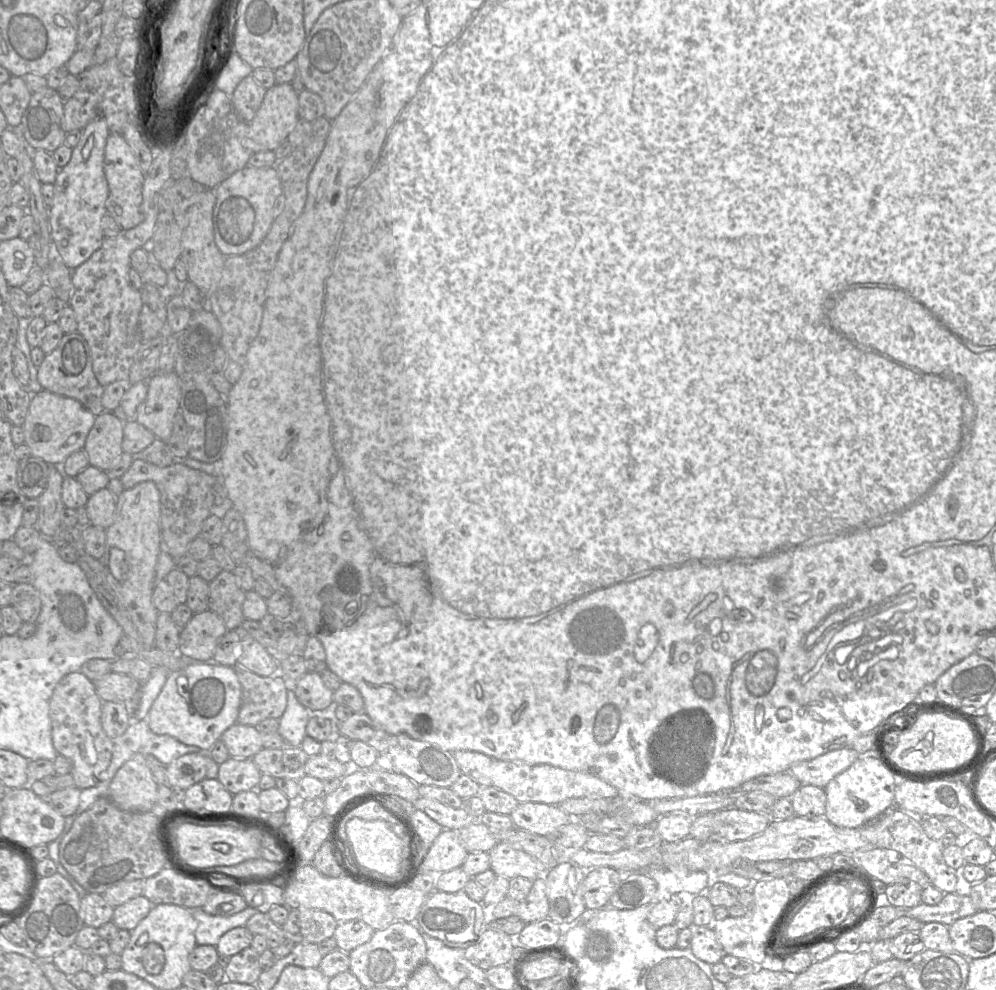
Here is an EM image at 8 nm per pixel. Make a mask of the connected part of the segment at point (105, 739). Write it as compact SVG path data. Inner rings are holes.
M81 672L64 676L53 690L49 714L52 723L53 745L58 754L72 762L75 787L80 790L96 786L104 778L113 754L113 741L101 725L103 701L97 695L93 681Z

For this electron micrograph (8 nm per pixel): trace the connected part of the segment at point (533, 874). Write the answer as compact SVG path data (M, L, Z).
M499 842L489 854L490 869L497 876L508 879L524 877L534 881L539 877L545 878L545 872L548 872L544 871L529 854L505 842Z

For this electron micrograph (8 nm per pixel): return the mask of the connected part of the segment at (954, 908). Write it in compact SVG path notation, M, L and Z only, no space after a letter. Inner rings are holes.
M955 892L945 893L942 900L935 905L919 903L905 910L905 915L923 923L940 922L947 926L954 921L975 914L978 911L969 895Z

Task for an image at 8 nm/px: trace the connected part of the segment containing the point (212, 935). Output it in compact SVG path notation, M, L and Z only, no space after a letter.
M246 907L231 916L215 916L206 913L203 909L188 909L197 921L195 932L197 945L217 946L221 937L229 930L245 926L247 921L258 911L252 907Z

